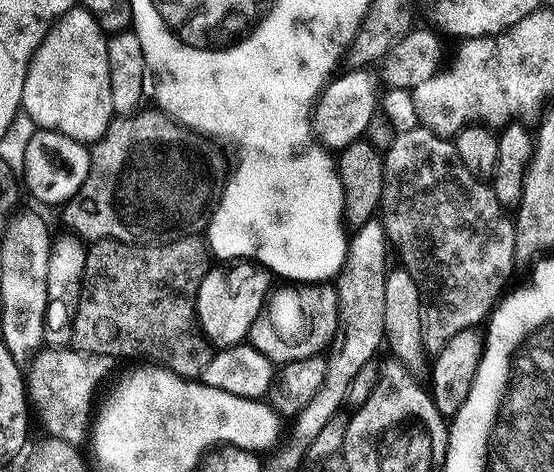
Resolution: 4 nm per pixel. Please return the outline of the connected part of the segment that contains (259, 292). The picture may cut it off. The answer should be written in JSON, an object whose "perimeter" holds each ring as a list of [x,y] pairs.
{"perimeter":[[[239,259],[228,264],[227,269],[212,267],[197,291],[195,314],[199,317],[199,328],[215,347],[238,345],[248,340],[251,325],[267,302],[272,292],[273,277],[262,265],[250,260]]]}

